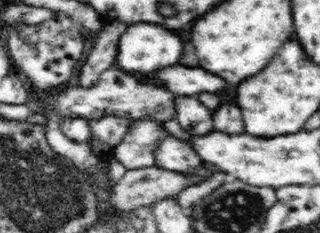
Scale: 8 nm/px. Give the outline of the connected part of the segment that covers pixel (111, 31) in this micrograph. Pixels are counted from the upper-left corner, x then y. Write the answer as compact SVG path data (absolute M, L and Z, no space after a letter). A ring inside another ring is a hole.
M105 20L104 27L97 34L95 46L89 53L87 63L83 65L83 75L79 75L79 86L91 87L100 81L101 74L116 67L116 53L119 39L125 33L125 23Z

